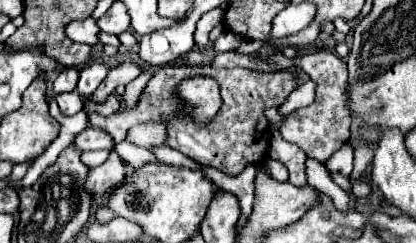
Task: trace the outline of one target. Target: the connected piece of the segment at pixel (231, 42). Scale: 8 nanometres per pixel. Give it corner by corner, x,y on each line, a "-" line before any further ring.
224,31
214,43
214,49
216,52
224,53
228,51
235,51
240,43
243,41
243,37
236,35
231,31

